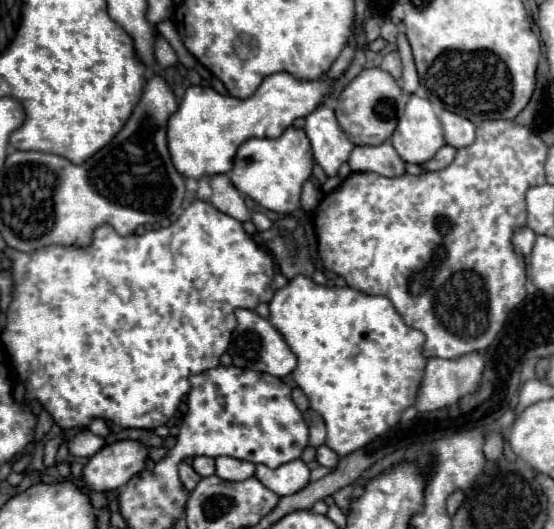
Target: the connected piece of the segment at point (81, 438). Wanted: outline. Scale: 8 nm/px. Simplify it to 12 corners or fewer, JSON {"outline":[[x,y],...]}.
{"outline":[[88,429],[68,441],[74,457],[92,457],[104,447],[104,439]]}

